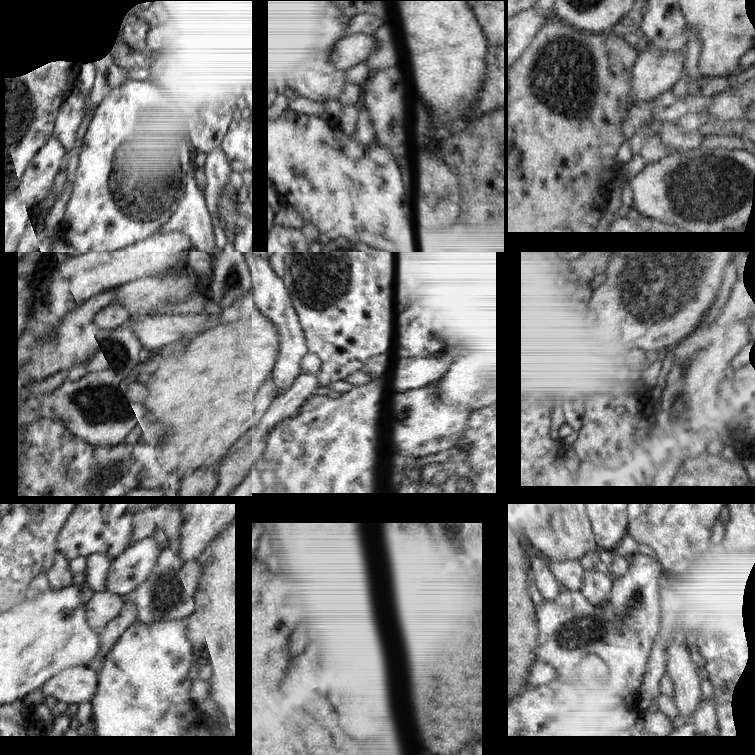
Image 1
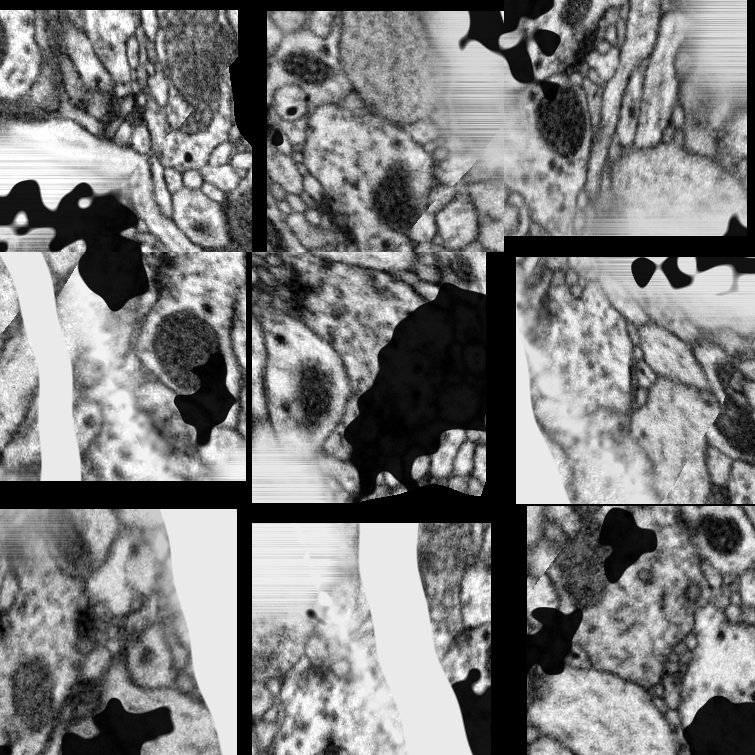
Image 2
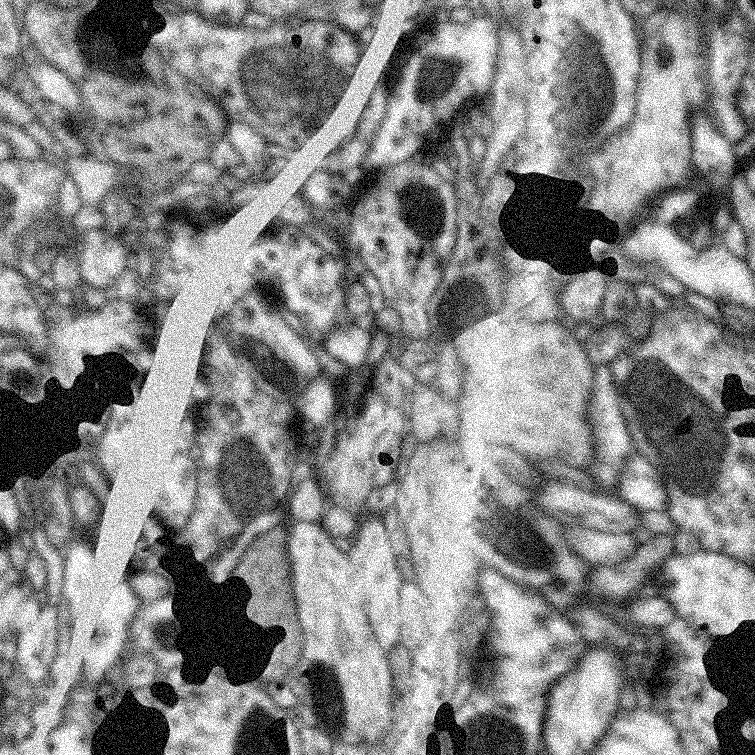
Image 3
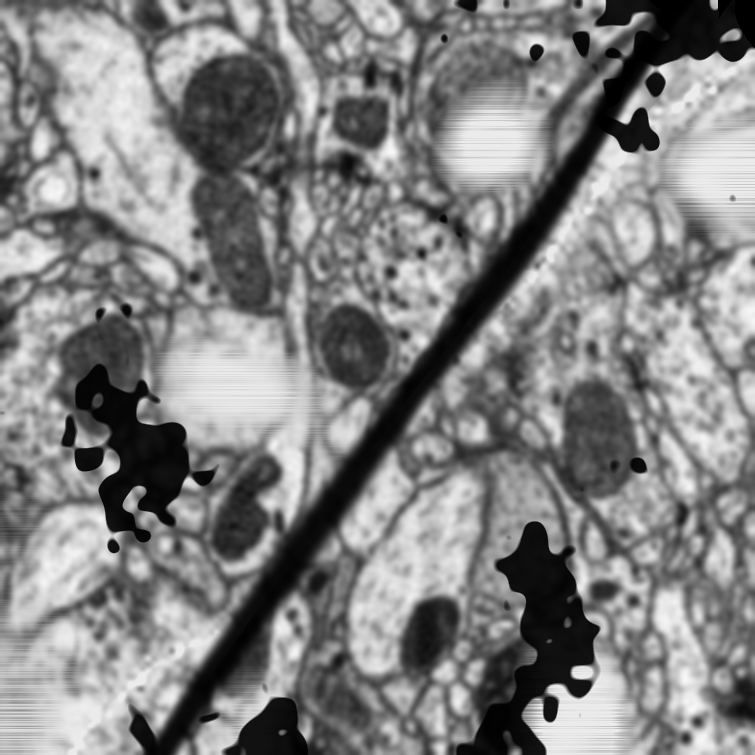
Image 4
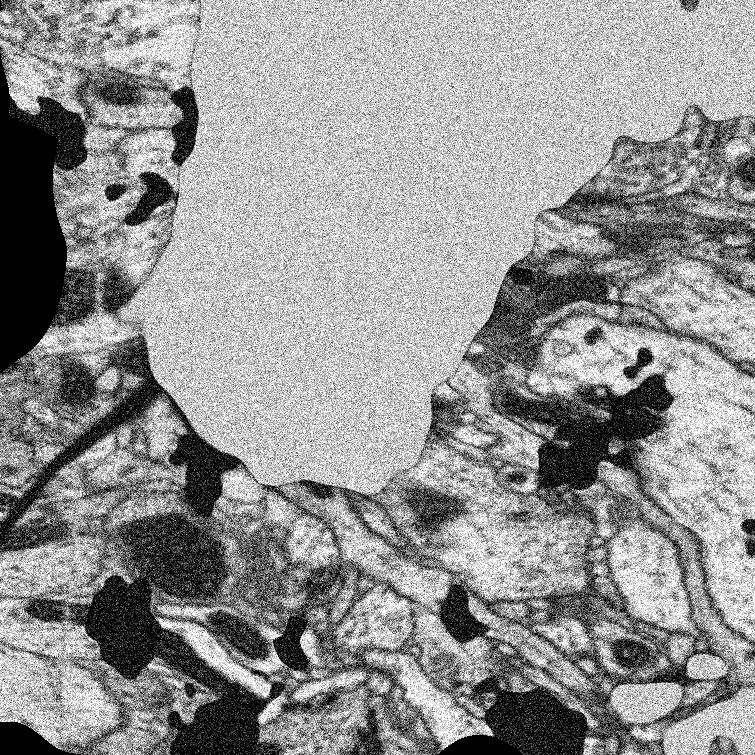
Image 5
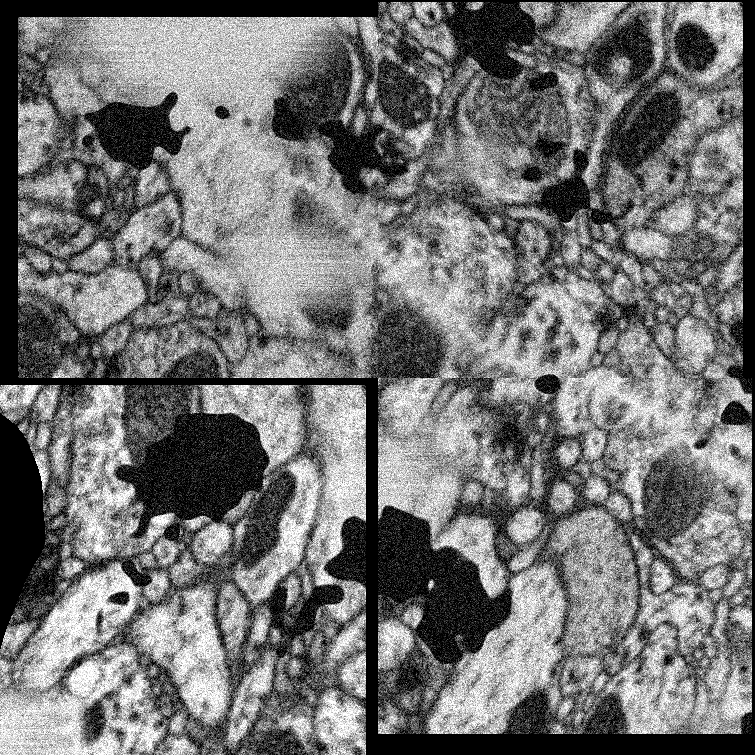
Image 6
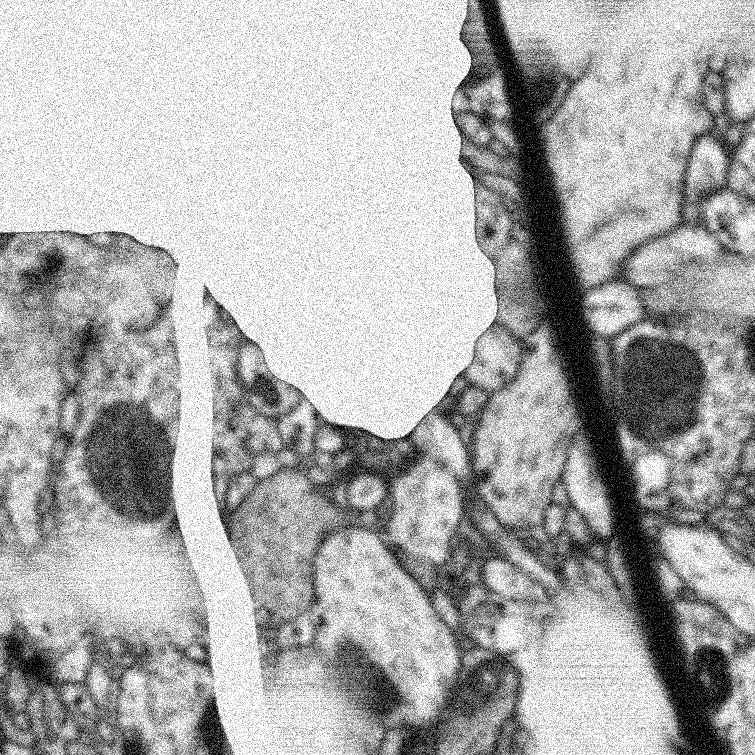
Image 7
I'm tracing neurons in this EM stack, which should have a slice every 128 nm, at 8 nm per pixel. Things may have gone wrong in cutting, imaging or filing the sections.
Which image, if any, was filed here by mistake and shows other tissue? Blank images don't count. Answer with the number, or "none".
5

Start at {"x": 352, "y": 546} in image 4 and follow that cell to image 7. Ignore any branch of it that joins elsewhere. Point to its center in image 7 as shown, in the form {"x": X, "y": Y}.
{"x": 427, "y": 510}

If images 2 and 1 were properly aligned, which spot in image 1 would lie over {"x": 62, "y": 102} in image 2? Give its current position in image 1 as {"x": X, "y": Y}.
{"x": 61, "y": 290}

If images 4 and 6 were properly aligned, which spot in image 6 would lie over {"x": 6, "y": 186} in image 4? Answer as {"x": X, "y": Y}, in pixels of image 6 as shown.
{"x": 117, "y": 225}

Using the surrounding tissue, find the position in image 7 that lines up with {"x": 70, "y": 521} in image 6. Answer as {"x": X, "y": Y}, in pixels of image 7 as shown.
{"x": 719, "y": 477}

